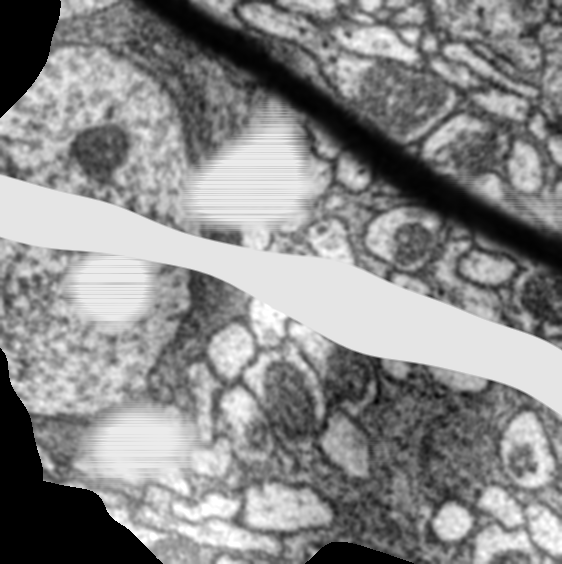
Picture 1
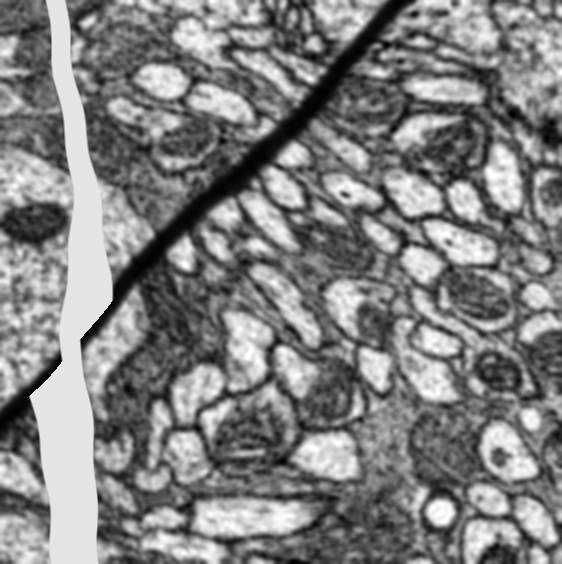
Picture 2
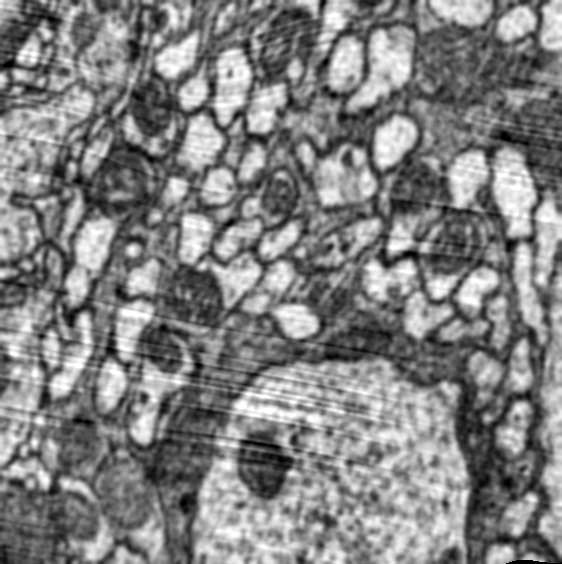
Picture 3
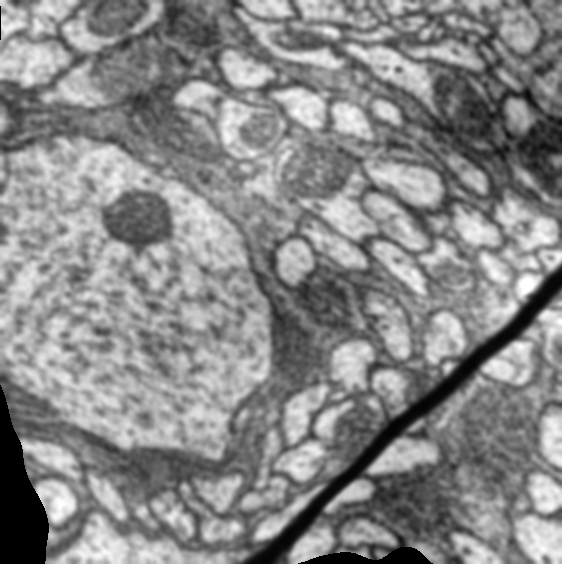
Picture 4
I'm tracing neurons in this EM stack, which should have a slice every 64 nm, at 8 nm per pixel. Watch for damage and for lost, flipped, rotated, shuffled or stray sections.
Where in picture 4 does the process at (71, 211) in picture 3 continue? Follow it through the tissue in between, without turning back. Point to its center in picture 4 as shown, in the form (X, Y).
(384, 33)

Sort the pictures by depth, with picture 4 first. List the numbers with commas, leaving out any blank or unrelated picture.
4, 3, 2, 1

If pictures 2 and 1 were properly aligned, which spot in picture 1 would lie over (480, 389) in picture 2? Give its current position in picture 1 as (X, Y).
(535, 323)

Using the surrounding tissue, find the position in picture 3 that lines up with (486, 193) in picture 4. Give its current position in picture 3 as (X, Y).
(183, 177)

